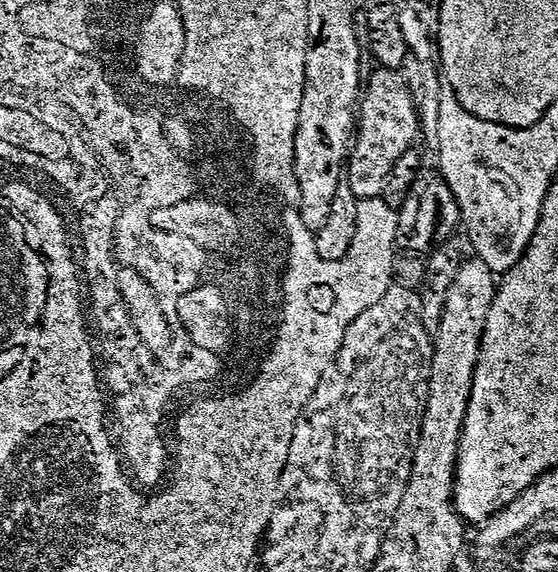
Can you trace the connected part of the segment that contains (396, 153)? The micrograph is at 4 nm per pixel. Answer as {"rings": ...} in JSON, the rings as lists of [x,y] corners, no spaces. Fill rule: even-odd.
{"rings":[[[384,70],[374,71],[374,76],[368,77],[363,91],[359,96],[359,115],[355,120],[355,139],[351,144],[351,155],[347,160],[347,183],[350,186],[350,197],[354,201],[376,200],[385,191],[387,174],[391,174],[391,166],[403,158],[408,148],[414,147],[413,139],[419,136],[419,108],[415,96],[409,93],[409,88],[400,80],[397,72]]]}

